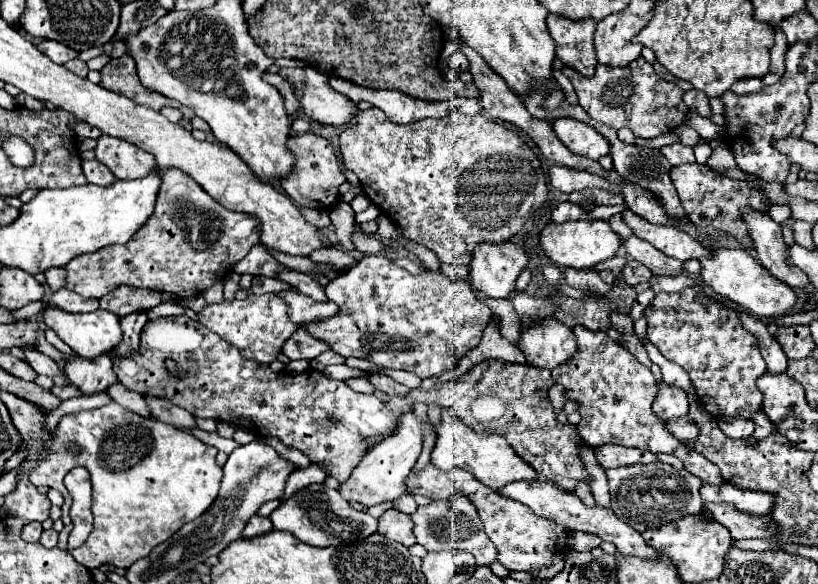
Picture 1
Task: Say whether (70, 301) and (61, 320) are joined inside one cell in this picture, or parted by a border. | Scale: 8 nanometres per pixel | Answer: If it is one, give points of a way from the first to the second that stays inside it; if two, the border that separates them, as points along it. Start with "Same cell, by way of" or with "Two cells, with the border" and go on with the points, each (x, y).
Two cells, with the border (47, 306), (57, 307), (59, 310), (68, 311), (68, 313), (92, 313), (92, 311), (97, 311), (100, 308)

